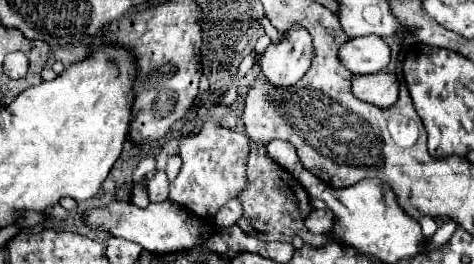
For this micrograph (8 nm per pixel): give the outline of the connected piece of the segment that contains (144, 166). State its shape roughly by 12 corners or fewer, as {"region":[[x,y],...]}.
{"region":[[152,156],[142,158],[134,168],[134,182],[156,170]]}

